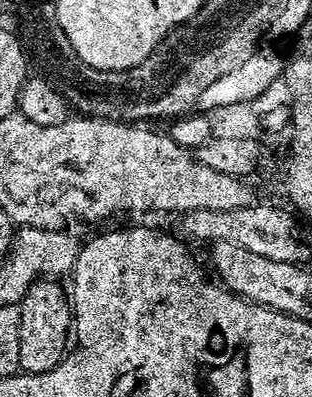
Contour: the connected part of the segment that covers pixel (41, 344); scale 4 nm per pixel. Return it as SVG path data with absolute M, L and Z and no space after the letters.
M42 277L31 285L20 301L19 365L26 375L45 374L49 369L55 369L70 346L71 328L75 323L71 299L66 288L64 291L57 283L60 282L56 278Z

